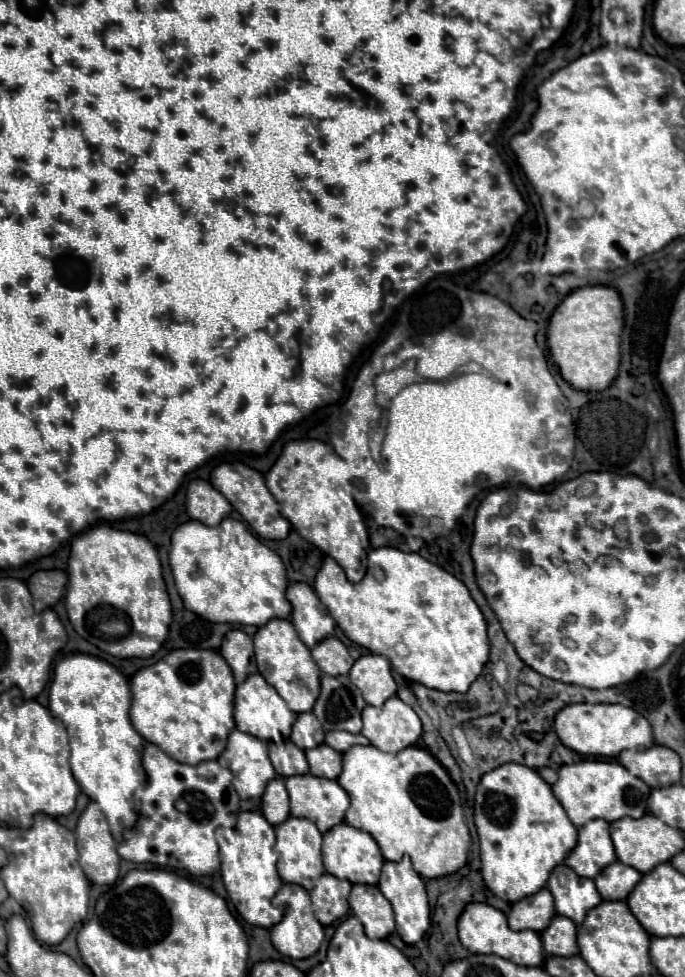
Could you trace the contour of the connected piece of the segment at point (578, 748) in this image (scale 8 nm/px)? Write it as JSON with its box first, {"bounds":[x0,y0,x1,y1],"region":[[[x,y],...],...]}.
{"bounds":[554,704,654,758],"region":[[[568,704],[556,714],[554,730],[566,748],[582,756],[616,758],[622,750],[636,750],[654,744],[650,722],[634,708],[622,704]]]}

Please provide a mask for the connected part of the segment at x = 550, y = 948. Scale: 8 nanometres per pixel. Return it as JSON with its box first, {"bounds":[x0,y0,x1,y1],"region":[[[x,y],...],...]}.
{"bounds":[540,916,578,954],"region":[[[554,916],[552,922],[548,924],[546,930],[540,932],[542,946],[546,954],[578,954],[578,944],[576,944],[576,924],[570,922],[566,916]]]}

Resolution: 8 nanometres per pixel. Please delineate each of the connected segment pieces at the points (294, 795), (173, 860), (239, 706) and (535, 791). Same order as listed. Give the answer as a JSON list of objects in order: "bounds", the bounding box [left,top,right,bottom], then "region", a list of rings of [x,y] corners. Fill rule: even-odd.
[{"bounds":[286,774,350,834],"region":[[[314,774],[290,776],[286,778],[286,790],[290,794],[290,814],[312,820],[322,834],[344,822],[350,800],[336,780]]]},{"bounds":[118,744,240,876],"region":[[[146,744],[142,768],[146,772],[146,786],[140,798],[140,816],[136,824],[124,832],[118,854],[130,862],[186,870],[194,876],[216,872],[220,858],[214,830],[218,826],[234,826],[240,812],[240,798],[232,786],[230,770],[222,768],[216,760],[196,766],[182,764],[154,744]]]},{"bounds":[234,674,296,744],"region":[[[250,674],[242,684],[236,686],[234,720],[236,720],[238,730],[252,734],[260,740],[279,744],[290,736],[294,718],[296,718],[296,714],[286,706],[286,702],[278,696],[278,692],[260,674]]]},{"bounds":[474,762,578,902],"region":[[[516,762],[502,764],[482,774],[474,796],[474,824],[480,840],[482,878],[490,892],[506,902],[518,902],[542,890],[542,886],[546,886],[550,870],[554,870],[558,862],[564,862],[566,854],[574,848],[574,842],[578,838],[576,826],[570,822],[570,818],[566,818],[566,812],[562,810],[562,804],[554,798],[550,784],[546,784],[534,768]]]}]

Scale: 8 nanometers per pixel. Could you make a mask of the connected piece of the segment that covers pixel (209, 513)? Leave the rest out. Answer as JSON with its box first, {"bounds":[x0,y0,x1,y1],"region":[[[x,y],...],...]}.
{"bounds":[186,478,232,526],"region":[[[196,478],[188,484],[186,512],[206,526],[216,526],[232,512],[232,506],[218,490],[214,490],[214,486],[210,486],[210,482]]]}

